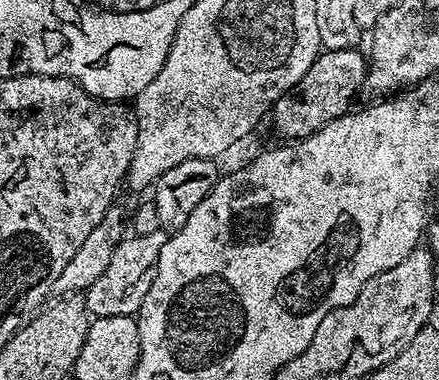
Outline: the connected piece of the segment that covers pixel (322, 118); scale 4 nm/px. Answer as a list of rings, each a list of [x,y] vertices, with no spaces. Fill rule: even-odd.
[[[350,47],[336,51],[324,50],[309,65],[305,77],[293,85],[285,94],[274,103],[269,111],[269,123],[275,126],[275,131],[283,141],[298,141],[308,139],[334,119],[348,114],[352,110],[351,102],[355,94],[364,90],[367,82],[368,60],[362,50]]]

